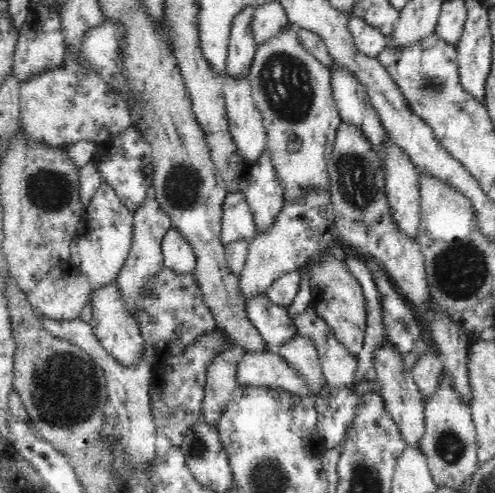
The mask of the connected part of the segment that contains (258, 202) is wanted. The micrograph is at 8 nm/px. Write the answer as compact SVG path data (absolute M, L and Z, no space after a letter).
M266 150L261 154L262 158L258 158L258 162L251 165L249 185L244 190L256 224L254 236L268 230L284 208L284 187L278 179L270 152Z

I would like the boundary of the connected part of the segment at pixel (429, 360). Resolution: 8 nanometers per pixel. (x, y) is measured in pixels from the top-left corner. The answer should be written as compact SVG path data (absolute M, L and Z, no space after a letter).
M424 352L413 365L411 372L424 400L438 388L438 381L444 372L442 361L438 352Z

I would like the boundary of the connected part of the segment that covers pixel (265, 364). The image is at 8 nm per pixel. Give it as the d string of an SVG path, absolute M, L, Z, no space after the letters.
M275 350L246 353L238 365L236 380L243 387L278 388L298 396L312 397L302 375Z

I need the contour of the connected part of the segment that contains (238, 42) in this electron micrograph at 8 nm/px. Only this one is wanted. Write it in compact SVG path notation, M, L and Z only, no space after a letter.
M245 6L233 20L226 60L228 76L250 78L250 67L257 49L252 33L254 10L252 6Z

